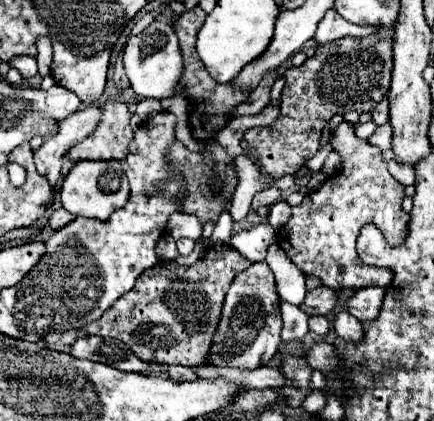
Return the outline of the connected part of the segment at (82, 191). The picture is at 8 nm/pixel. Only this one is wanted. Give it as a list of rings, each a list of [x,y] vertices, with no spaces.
[[[78,161],[66,175],[60,191],[62,207],[72,215],[108,219],[116,209],[124,207],[130,197],[128,179],[120,161]]]

